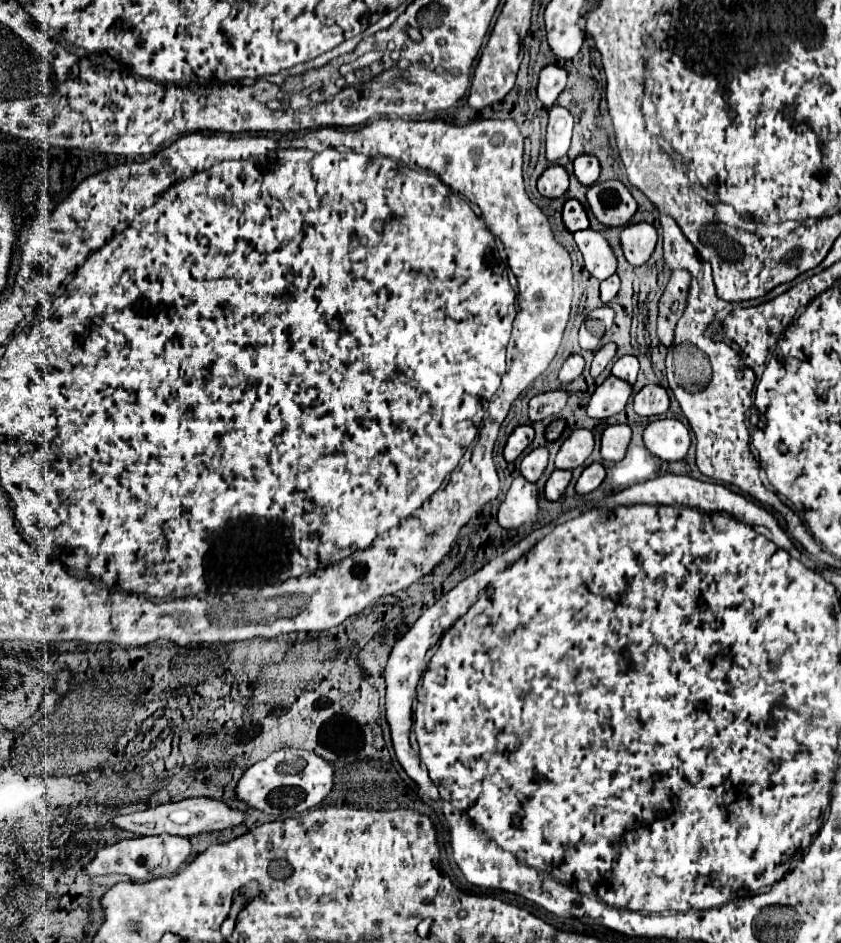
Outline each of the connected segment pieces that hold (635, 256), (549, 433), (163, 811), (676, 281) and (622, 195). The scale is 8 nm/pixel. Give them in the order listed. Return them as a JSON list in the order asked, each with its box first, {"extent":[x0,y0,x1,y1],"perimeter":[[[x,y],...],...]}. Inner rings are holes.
[{"extent":[621,223,657,267],"perimeter":[[[631,223],[621,233],[621,245],[623,245],[623,253],[625,253],[627,261],[631,265],[639,267],[653,253],[653,249],[657,245],[657,231],[649,223]]]},{"extent":[545,419,566,441],"perimeter":[[[558,419],[552,422],[545,431],[545,437],[547,441],[555,441],[559,439],[559,435],[562,435],[563,431],[566,428],[566,421],[563,419]]]},{"extent":[113,797,247,837],"perimeter":[[[195,797],[195,799],[185,799],[185,801],[179,801],[179,803],[165,803],[165,805],[159,805],[155,809],[145,809],[145,811],[137,811],[137,813],[131,813],[131,815],[115,817],[113,823],[117,827],[127,829],[127,831],[137,833],[137,835],[161,835],[161,833],[169,833],[169,835],[191,837],[191,835],[199,835],[199,833],[231,829],[231,827],[241,825],[245,819],[247,819],[247,811],[233,809],[233,807],[229,807],[221,799]]]},{"extent":[657,269,691,345],"perimeter":[[[675,269],[671,273],[671,279],[665,287],[665,293],[659,299],[659,321],[657,321],[657,335],[663,345],[673,343],[673,331],[677,321],[681,319],[685,307],[687,307],[687,295],[689,295],[691,275],[685,269]]]},{"extent":[587,181,637,227],"perimeter":[[[621,181],[593,183],[587,191],[593,215],[607,227],[623,227],[637,211],[637,201]]]}]

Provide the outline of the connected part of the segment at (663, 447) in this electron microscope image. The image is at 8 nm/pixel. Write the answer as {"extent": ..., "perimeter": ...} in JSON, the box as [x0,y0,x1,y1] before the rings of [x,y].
{"extent":[643,419,691,461],"perimeter":[[[657,419],[645,429],[643,441],[655,457],[663,461],[681,461],[691,447],[691,433],[679,419]]]}

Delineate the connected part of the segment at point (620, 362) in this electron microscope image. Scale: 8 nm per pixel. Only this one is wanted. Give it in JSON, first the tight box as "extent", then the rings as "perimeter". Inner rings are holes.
{"extent":[613,355,639,385],"perimeter":[[[625,355],[613,363],[613,375],[631,383],[631,385],[635,383],[637,373],[639,373],[639,361],[633,355]]]}

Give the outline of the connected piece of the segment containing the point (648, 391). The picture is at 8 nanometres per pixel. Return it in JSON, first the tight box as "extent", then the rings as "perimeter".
{"extent":[635,385,669,417],"perimeter":[[[645,385],[637,395],[635,395],[635,413],[653,417],[661,415],[669,409],[669,395],[661,385]]]}

